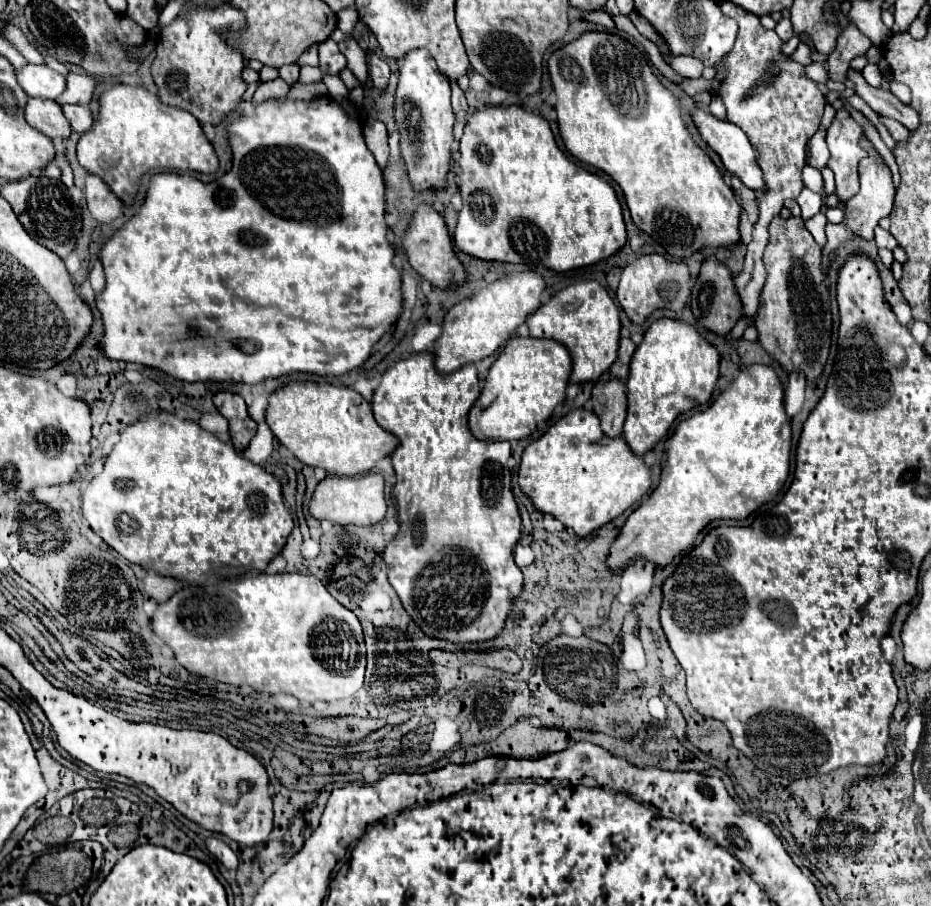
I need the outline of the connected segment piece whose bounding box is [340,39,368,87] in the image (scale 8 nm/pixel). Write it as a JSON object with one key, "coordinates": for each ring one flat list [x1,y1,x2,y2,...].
{"coordinates":[[348,39,348,41,342,41,340,43,340,51,346,55,346,59,348,59,348,69,356,75,356,79,362,83,362,87,364,87,364,83,366,83,366,79,368,79,368,73,366,73,366,53,360,49,360,45,356,43,356,41,352,41,352,39]]}

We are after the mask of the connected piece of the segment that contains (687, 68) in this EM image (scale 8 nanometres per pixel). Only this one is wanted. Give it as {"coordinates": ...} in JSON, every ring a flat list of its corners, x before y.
{"coordinates":[[688,55,670,57,670,67,682,77,690,77,690,79,700,79,702,77,702,61,694,59,694,57,688,57]]}

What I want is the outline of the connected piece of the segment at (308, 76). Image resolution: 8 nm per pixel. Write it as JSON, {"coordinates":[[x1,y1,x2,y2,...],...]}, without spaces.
{"coordinates":[[302,67,300,83,314,83,314,81,320,81,320,69,318,67]]}

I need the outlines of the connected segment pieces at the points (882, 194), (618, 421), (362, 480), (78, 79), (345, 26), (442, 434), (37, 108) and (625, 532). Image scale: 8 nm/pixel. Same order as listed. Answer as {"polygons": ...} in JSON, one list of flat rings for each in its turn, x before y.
{"polygons":[[[872,153,872,157,866,157,860,161,860,191,846,201,844,205,844,223,852,233,858,237,870,241,874,239,874,227,882,217,888,217,894,203,894,185,892,185,892,173,890,169,880,161,878,153]],[[610,379,610,381,602,383,598,389,598,397,596,397,596,389,594,389,592,401,594,401,592,411,598,415,606,437,620,437,622,425,626,419,626,385,624,385,624,381]],[[368,473,360,477,336,477,328,475,316,485,316,491,310,499,308,511,314,519,328,519,336,525,376,525,386,515,384,501,384,479,378,473]],[[70,73,68,75,68,85,66,91,62,93,62,97,58,99,60,105,66,103,78,103,78,105,88,105,94,93,94,87,98,85,98,79,90,77,90,75,78,75,78,73]],[[346,9,346,11,340,11,337,13,338,28,344,33,352,33,354,25,356,25,356,11,354,9]],[[418,353,412,355,406,361,398,361,390,371,384,373,378,389,374,391,372,397,372,411,374,417,378,421,380,427,386,427,386,431,394,433,398,437,398,447,394,449,394,453,390,455,392,465,394,465,394,473,396,473,396,485,394,485,394,495,396,495,396,503,398,503,398,521,400,521,400,531,398,535,392,539,392,543,384,549,384,561,388,565,388,581,394,587,394,591,398,593,404,609,410,613,412,621,428,635,434,639,446,639,452,643,482,643,482,641,490,641,496,639,504,625,506,625,506,617,510,613,512,601,522,593,524,587,524,577,522,571,518,569,518,565,514,563,514,547,520,539,520,513,516,507,516,501,512,501,512,489,510,489,510,469,508,469,508,457,510,457,510,443,508,441,496,441,496,443,486,443,486,441,478,441,470,429,468,429,468,411,474,405,474,401,480,395,480,385,478,385,478,373,474,365,464,365,462,369,458,369,456,373,448,373,448,375,440,375,434,369,434,357,432,353]],[[28,99,26,121,50,139,68,139,72,135,70,123,66,121,62,107,54,101]],[[750,365,746,369,740,371,740,375,732,381,732,385,720,393,720,397,704,411,700,413,694,413,690,419,684,419,680,421,680,425,676,427,674,435,664,443,666,445,666,459,664,459,664,467,662,467,662,477,660,477,660,483,658,487,650,493,650,497,646,499,646,503,642,503,624,523,624,527,620,529,618,537,614,539,614,543,610,545,610,553,608,553,608,559,606,559,606,565,612,573,620,573,622,569,626,569,630,563,634,561,648,561,648,563,654,563,656,567,666,567,674,561,674,557,692,547,692,543,696,541,698,533,710,523,710,521,716,521,716,519,746,519,750,513,754,513,760,505,768,503,768,501,774,501,778,491,782,489,786,477,788,477,788,469,790,469,790,447,792,447,792,431,790,431,790,419,784,411,784,391,782,391,782,383,780,379,776,377,774,369,768,367,768,365]]]}

